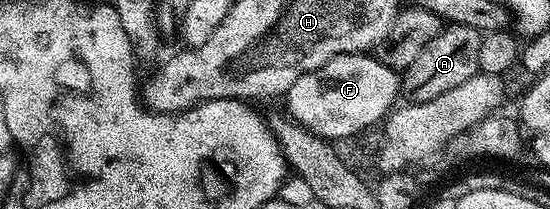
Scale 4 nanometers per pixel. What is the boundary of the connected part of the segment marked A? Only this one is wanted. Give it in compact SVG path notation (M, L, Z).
M446 25L419 56L400 75L399 90L405 94L410 103L435 100L435 96L443 96L443 92L451 92L451 88L459 88L463 80L471 80L479 72L479 44L481 33L475 28L466 26Z

